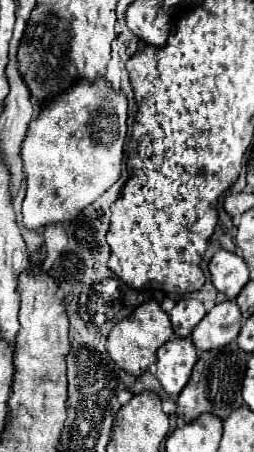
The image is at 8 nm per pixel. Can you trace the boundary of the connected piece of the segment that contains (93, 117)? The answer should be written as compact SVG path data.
M105 78L93 84L79 80L65 96L41 108L39 118L31 122L21 146L27 176L21 224L27 230L75 220L121 176L123 144L127 136L125 120L127 98L115 92Z

